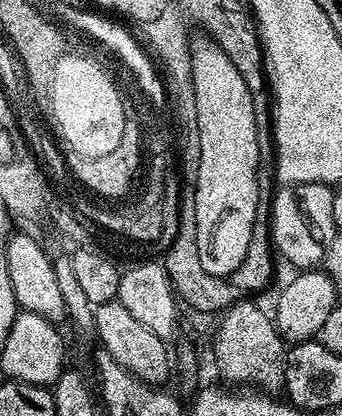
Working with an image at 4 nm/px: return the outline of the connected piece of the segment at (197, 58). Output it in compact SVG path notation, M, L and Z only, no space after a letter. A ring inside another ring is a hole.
M202 35L190 42L193 93L196 95L197 126L200 127L200 155L202 165L197 167L195 203L198 254L202 266L210 275L230 278L245 261L250 239L254 233L258 209L259 121L255 117L255 93L246 86L225 53L210 36Z

